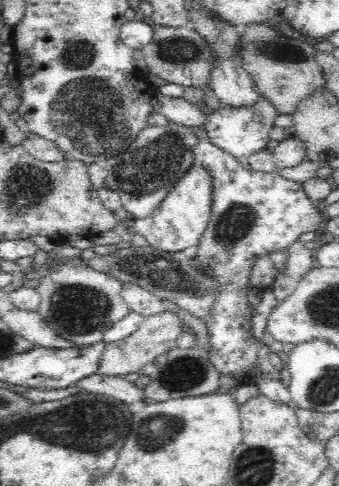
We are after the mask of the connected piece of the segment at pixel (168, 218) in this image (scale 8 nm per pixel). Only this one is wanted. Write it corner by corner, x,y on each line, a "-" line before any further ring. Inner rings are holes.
194,163
152,214
146,218
131,220
129,229
132,233
142,234
148,244
164,252
192,252
198,246
210,220
213,204
212,182
212,173
201,163

